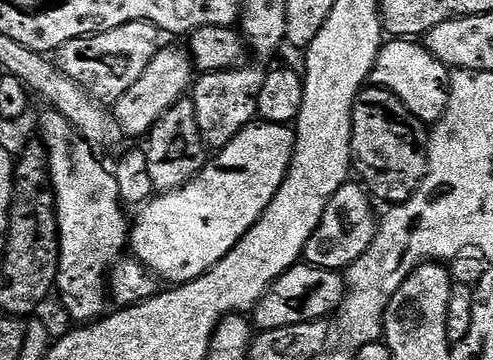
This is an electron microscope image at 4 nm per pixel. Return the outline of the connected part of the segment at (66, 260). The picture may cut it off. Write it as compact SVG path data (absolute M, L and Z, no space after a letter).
M47 110L39 120L41 143L47 150L47 169L51 172L51 192L55 198L55 213L59 223L59 273L55 288L63 308L75 322L94 322L109 308L107 277L111 268L124 255L129 244L129 216L123 213L125 204L119 197L114 171L98 160L96 149L59 112Z

